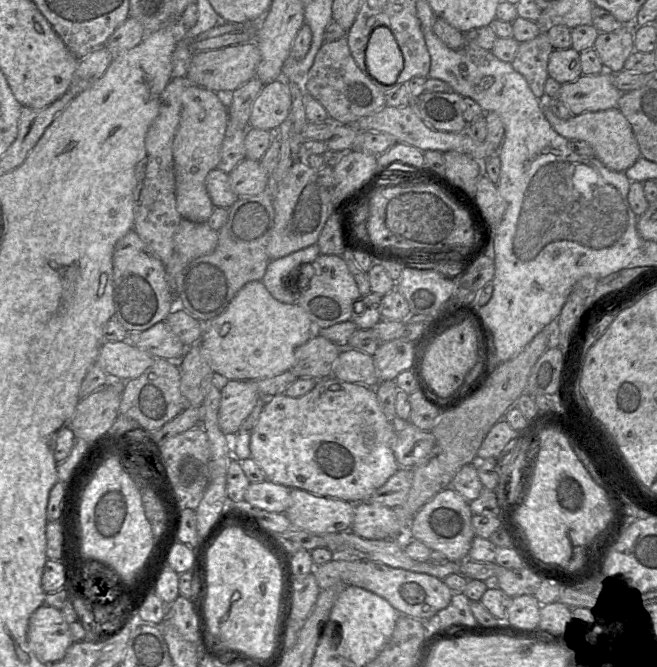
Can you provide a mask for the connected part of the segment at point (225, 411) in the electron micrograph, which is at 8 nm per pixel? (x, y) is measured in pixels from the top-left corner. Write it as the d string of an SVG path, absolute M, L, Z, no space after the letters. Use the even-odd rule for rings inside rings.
M229 380L221 388L218 424L222 433L230 439L241 423L252 412L261 394L252 381Z

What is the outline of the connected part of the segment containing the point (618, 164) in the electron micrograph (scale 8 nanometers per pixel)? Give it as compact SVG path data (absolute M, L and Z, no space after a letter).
M547 99L540 100L541 110L551 127L567 140L581 140L588 143L604 166L616 172L625 172L641 157L639 145L632 128L618 108L597 112L585 112L573 115L569 119L561 119L547 106Z

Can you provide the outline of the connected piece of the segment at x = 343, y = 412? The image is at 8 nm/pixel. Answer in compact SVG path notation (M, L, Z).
M333 375L318 379L314 388L304 395L291 397L285 393L275 394L266 399L257 423L250 431L250 452L251 458L262 468L266 480L281 484L289 488L299 488L314 495L322 497L337 498L357 504L376 489L380 488L400 468L394 455L394 438L397 422L391 422L383 412L375 387L369 387L363 383L352 383L343 381Z

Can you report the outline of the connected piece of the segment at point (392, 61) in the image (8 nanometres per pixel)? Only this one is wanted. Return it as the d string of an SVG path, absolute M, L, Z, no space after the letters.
M380 26L373 30L365 61L374 82L389 85L397 80L403 69L404 58L390 29Z

